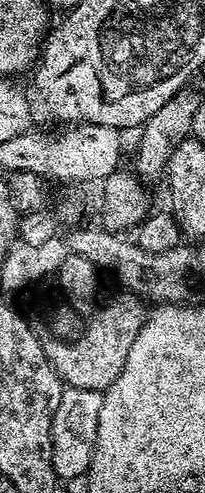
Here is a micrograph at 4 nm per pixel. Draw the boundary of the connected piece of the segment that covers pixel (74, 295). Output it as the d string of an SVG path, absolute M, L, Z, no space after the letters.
M70 255L63 264L44 282L45 293L37 297L37 305L41 309L53 309L50 313L37 313L31 317L31 324L51 367L55 367L62 382L70 389L108 389L115 379L119 379L119 371L123 371L123 363L127 363L127 351L131 351L131 343L135 343L135 335L139 335L145 326L147 316L146 302L128 291L108 289L101 282L102 270L92 265L87 259Z

